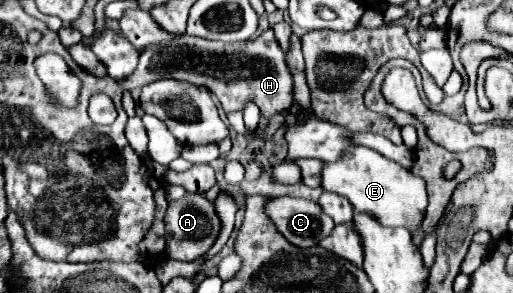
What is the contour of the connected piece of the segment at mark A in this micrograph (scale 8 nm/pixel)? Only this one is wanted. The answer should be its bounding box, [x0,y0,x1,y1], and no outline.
[164,194,220,262]

